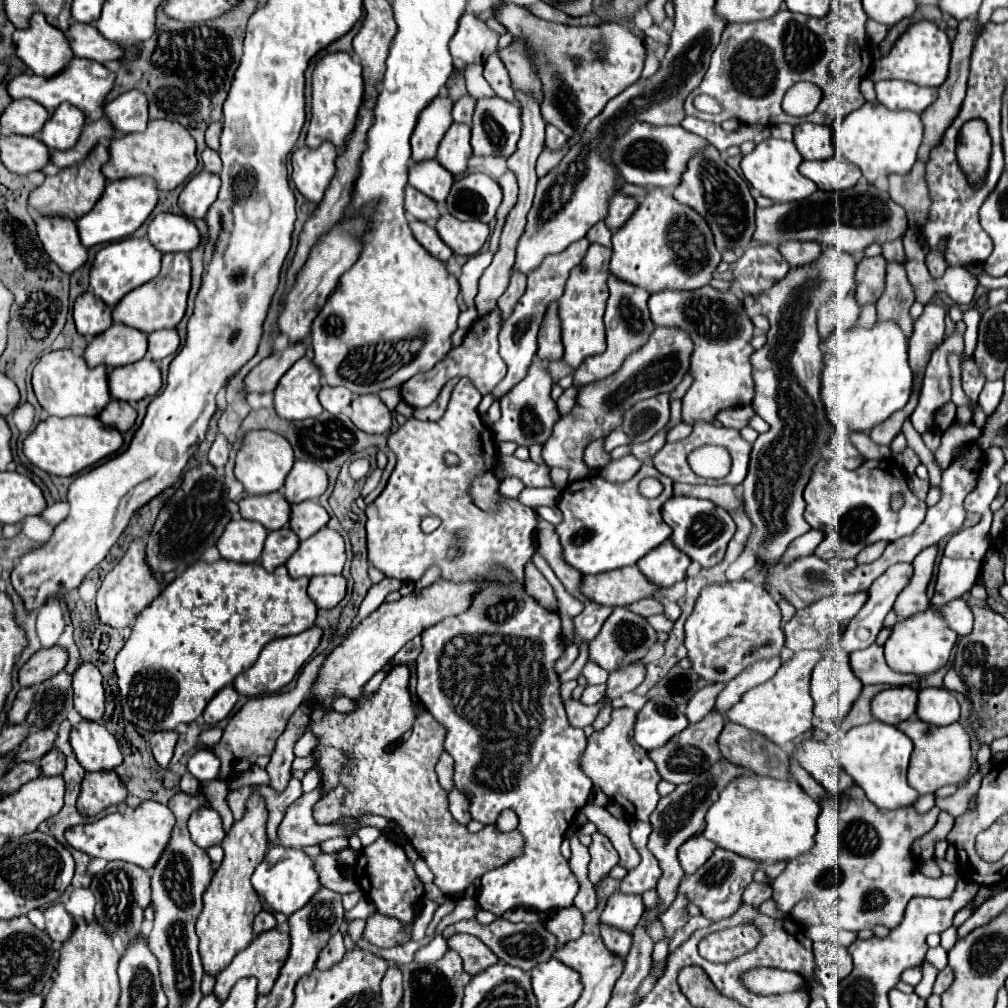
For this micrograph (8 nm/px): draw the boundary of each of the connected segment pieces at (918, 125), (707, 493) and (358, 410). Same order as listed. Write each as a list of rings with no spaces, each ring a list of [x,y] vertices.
[[[878,101],[864,103],[860,109],[848,113],[834,127],[836,149],[848,163],[858,165],[862,175],[870,183],[890,173],[906,175],[916,163],[922,137],[924,137],[924,125],[920,121],[920,115],[910,111],[888,111]]]
[[[674,483],[674,495],[708,499],[714,505],[726,509],[728,513],[738,511],[744,505],[742,497],[738,497],[738,493],[736,493],[736,489],[732,485],[686,485],[686,483]]]
[[[358,395],[352,401],[350,419],[364,433],[380,435],[390,431],[394,413],[384,405],[384,401],[378,395]]]

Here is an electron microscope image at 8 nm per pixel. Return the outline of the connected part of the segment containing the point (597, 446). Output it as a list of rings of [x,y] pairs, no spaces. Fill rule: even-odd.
[[[604,439],[592,441],[584,451],[584,461],[590,469],[602,469],[604,465]]]

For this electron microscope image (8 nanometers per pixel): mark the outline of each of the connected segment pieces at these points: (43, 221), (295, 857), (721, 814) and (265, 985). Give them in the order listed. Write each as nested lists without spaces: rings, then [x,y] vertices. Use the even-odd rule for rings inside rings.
[[[32,209],[30,213],[36,219],[38,237],[46,253],[64,273],[70,275],[88,261],[88,251],[80,243],[74,221],[62,217],[42,217]]]
[[[274,847],[266,853],[266,857],[252,875],[252,885],[272,911],[280,911],[284,915],[292,915],[294,911],[302,909],[322,889],[320,877],[314,869],[314,859],[308,857],[302,849],[288,847]]]
[[[756,773],[746,775],[746,777],[736,777],[722,789],[718,801],[714,801],[714,805],[708,809],[704,837],[722,849],[734,851],[734,853],[750,857],[750,859],[758,859],[762,863],[790,861],[790,859],[796,859],[798,855],[802,855],[804,851],[812,849],[814,835],[816,835],[816,819],[818,819],[816,807],[820,807],[820,805],[812,797],[808,797],[796,781],[760,777]]]
[[[270,929],[270,931],[264,931],[264,933],[256,935],[252,939],[252,943],[244,951],[240,951],[224,971],[220,971],[216,975],[216,987],[214,987],[216,997],[220,1001],[224,1001],[228,997],[228,991],[232,989],[232,985],[242,977],[256,977],[258,979],[258,993],[266,995],[274,987],[274,983],[278,979],[278,973],[280,973],[280,969],[282,969],[282,965],[288,957],[288,951],[290,951],[288,933],[280,933],[278,929]]]

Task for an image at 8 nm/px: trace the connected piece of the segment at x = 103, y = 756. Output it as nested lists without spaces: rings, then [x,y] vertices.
[[[82,719],[72,727],[70,743],[86,771],[114,771],[124,761],[116,737],[102,723]]]

